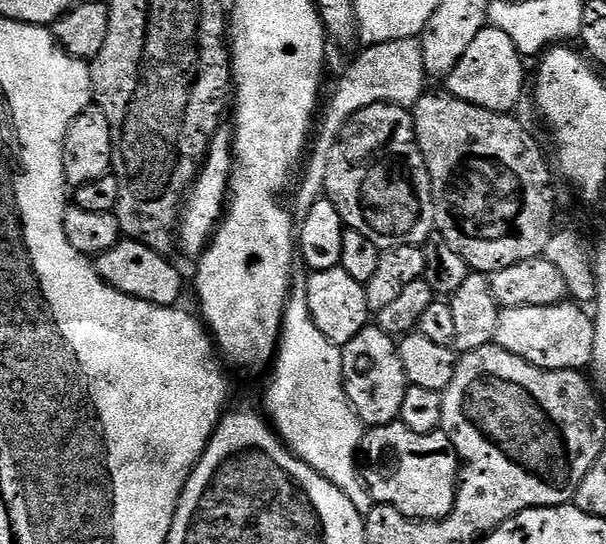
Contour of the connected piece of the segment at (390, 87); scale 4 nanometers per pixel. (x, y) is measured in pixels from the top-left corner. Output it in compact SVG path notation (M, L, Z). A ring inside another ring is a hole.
M417 37L369 45L362 51L364 52L341 76L328 106L323 107L320 123L304 164L306 170L294 198L294 204L292 203L292 215L297 223L301 224L305 218L308 218L309 211L316 202L325 197L329 156L352 114L380 103L411 109L426 91L428 77L424 66L422 44Z

